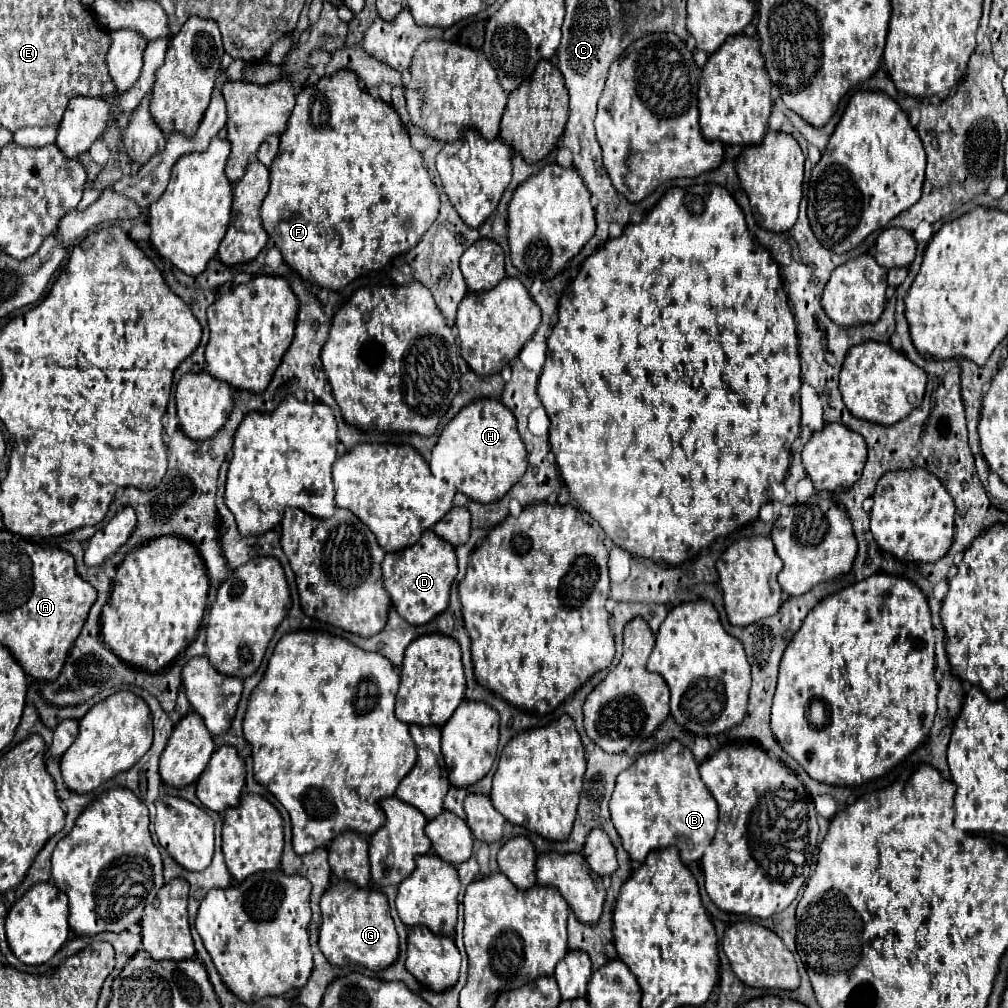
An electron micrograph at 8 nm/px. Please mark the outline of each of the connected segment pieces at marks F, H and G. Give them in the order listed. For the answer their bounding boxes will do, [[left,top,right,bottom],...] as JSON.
[[261,69,439,291],[429,397,527,503],[319,881,399,971]]

